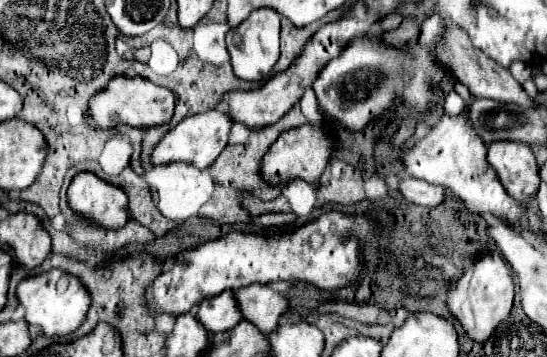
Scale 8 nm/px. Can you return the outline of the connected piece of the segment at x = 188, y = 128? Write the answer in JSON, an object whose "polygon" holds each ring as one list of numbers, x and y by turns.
{"polygon":[[208,109,200,115,186,117,174,129,170,129,164,135,164,139,156,145,156,149,152,153,152,163,164,165,170,161,186,161,186,163,196,165,198,169,206,169,216,161,216,157,228,145,228,135,230,135,232,125,234,125,234,121,232,121,230,113,224,109]]}

